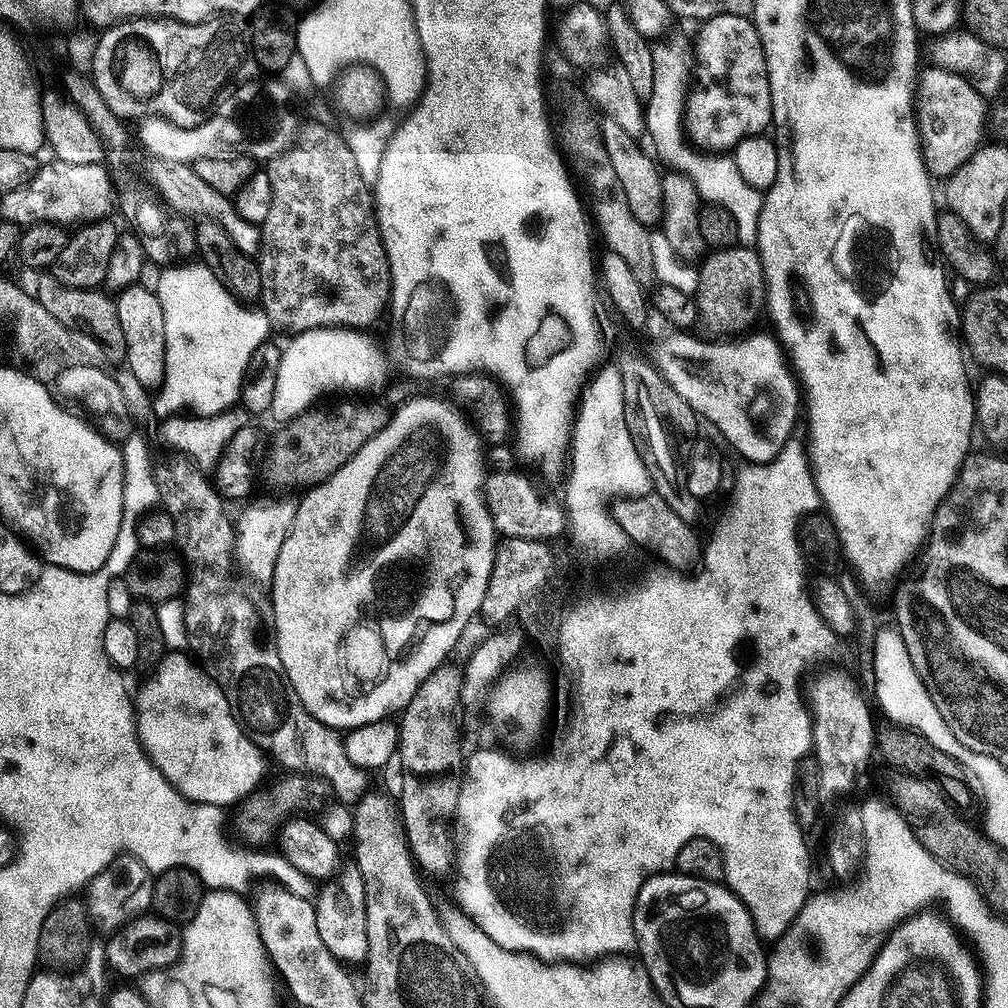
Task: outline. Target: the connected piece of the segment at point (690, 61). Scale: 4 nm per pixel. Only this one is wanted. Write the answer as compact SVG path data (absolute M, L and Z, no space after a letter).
M655 51L653 57L652 92L645 107L645 131L650 136L655 157L667 169L690 178L703 201L730 212L739 228L741 247L755 247L758 218L764 205L761 191L745 182L731 157L699 152L686 137L684 111L695 71L695 53L691 52L689 56L659 56Z

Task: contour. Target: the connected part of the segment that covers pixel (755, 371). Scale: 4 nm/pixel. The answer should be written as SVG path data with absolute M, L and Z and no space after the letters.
M684 330L673 333L650 355L651 363L664 375L666 382L676 385L678 394L682 394L692 408L702 410L703 419L705 416L724 435L725 442L738 455L744 456L740 458L753 464L765 464L774 459L797 431L796 415L802 412L802 392L780 341L772 334L748 334L743 338L724 338L713 342L711 339L699 340L696 336L688 336L692 334Z

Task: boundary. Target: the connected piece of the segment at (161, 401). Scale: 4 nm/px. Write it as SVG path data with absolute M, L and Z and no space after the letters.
M180 262L175 266L165 267L155 290L158 302L162 302L162 318L166 322L165 379L150 404L151 411L156 411L160 418L172 418L184 413L213 416L229 411L235 405L232 403L241 399L241 389L249 375L248 363L251 362L252 355L255 352L257 355L268 340L270 321L263 311L255 312L252 309L255 307L237 299L209 265L203 262L190 263L192 262Z

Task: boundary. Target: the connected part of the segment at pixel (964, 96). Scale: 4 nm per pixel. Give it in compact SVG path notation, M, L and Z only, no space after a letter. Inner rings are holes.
M928 66L919 73L914 97L916 131L920 134L920 152L928 175L933 178L947 178L958 170L982 147L986 136L985 97L981 96L965 76L954 74L945 68Z

